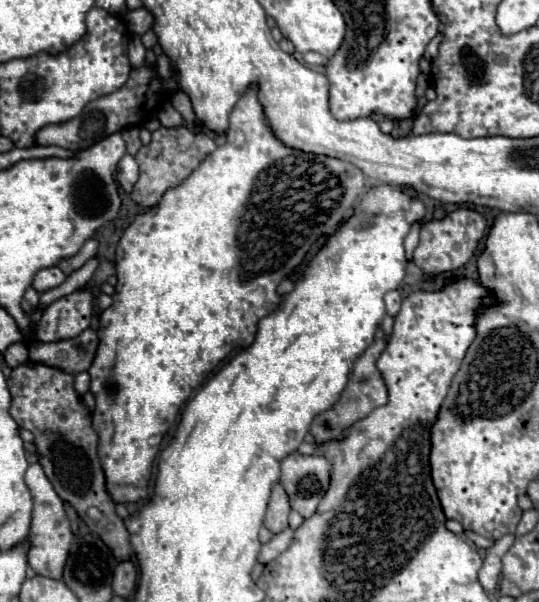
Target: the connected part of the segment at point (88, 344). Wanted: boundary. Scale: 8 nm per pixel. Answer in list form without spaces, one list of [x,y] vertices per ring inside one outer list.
[[[84,330],[80,336],[42,344],[36,342],[30,346],[30,360],[36,364],[46,364],[52,368],[60,368],[68,374],[78,374],[90,368],[98,346],[98,334],[94,330]]]

